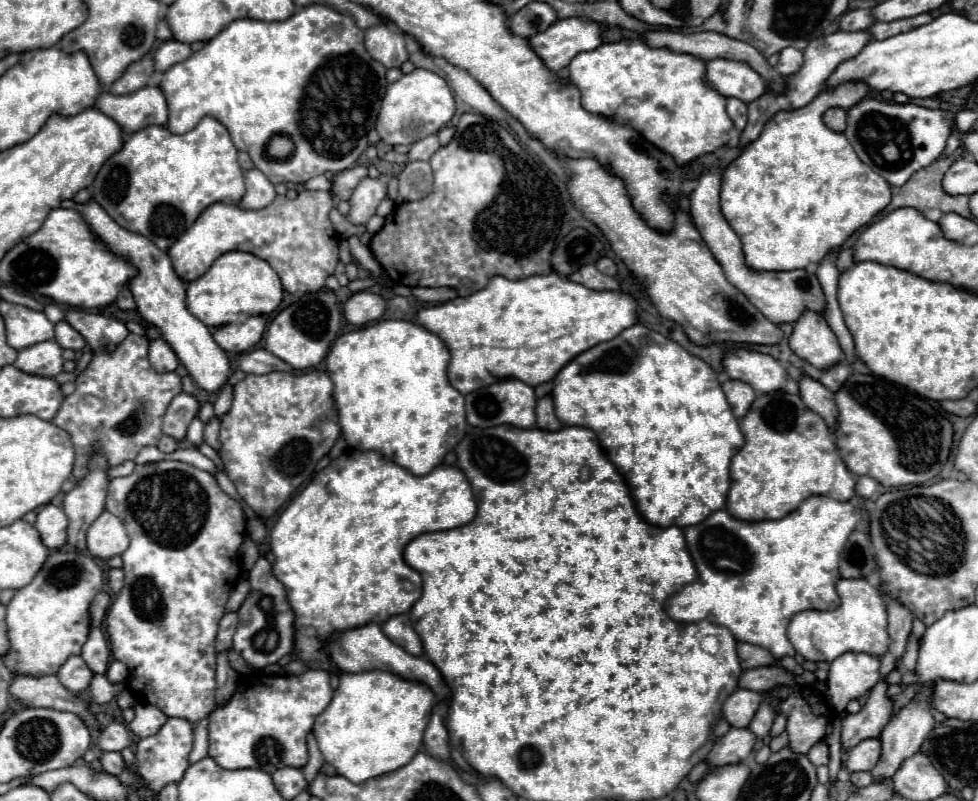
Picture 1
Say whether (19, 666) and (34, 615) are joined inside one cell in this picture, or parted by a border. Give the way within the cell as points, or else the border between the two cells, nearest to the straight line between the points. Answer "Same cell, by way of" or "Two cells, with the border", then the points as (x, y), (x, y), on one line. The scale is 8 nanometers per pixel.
Same cell, by way of (40, 655)

